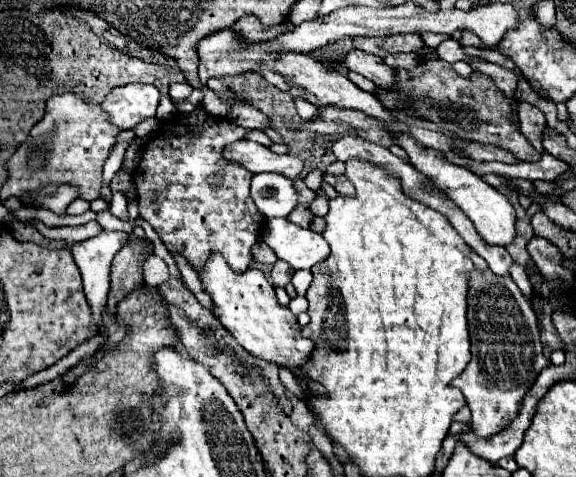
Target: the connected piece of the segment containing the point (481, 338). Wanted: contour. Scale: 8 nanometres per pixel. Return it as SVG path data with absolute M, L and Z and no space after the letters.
M489 268L471 270L467 292L467 324L471 336L471 362L453 380L461 388L471 408L473 432L481 438L507 428L517 416L523 396L533 386L537 374L551 366L541 352L539 328L529 300L521 294L511 276L495 276Z

